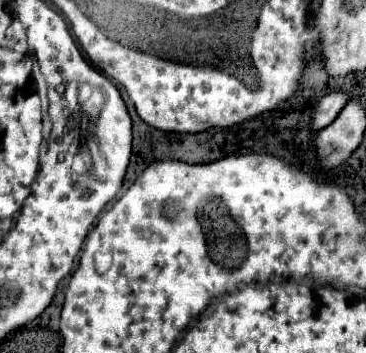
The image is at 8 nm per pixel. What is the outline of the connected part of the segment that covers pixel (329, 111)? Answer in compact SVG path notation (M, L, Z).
M331 93L331 95L325 95L319 101L319 107L313 113L313 129L319 131L319 129L327 127L341 113L341 109L345 107L347 101L349 101L349 95L347 93Z

